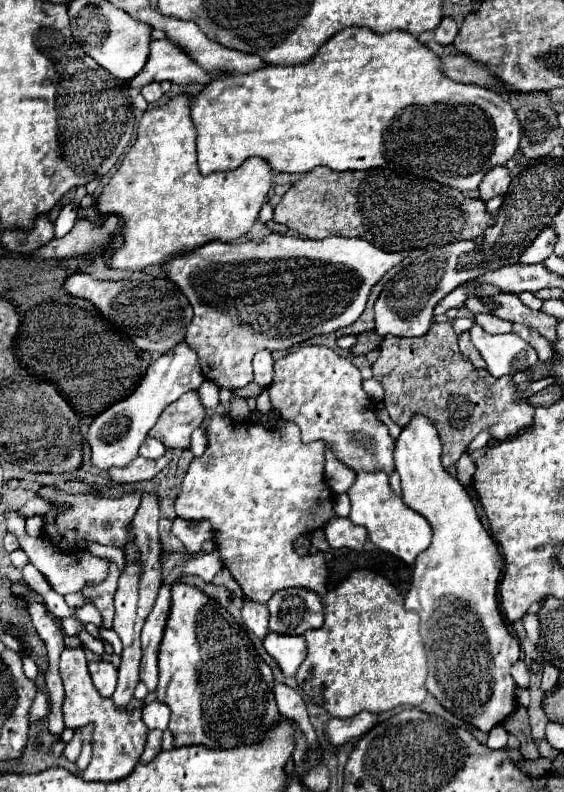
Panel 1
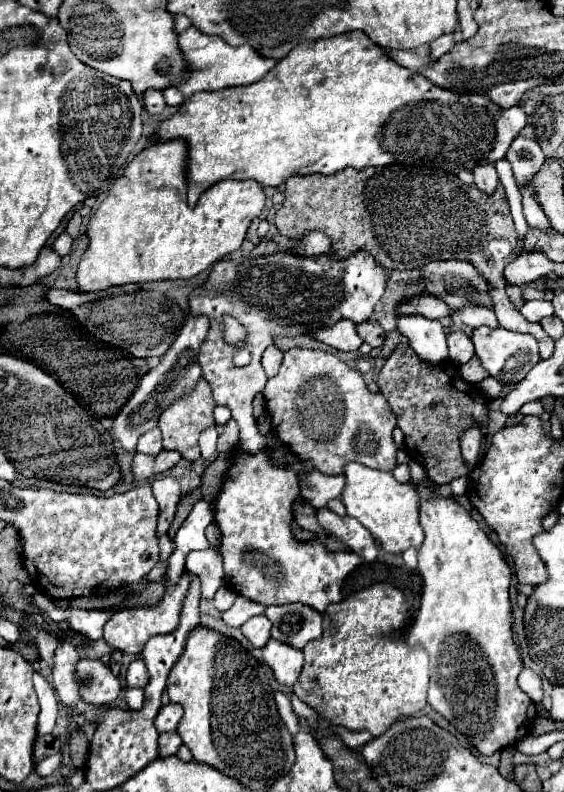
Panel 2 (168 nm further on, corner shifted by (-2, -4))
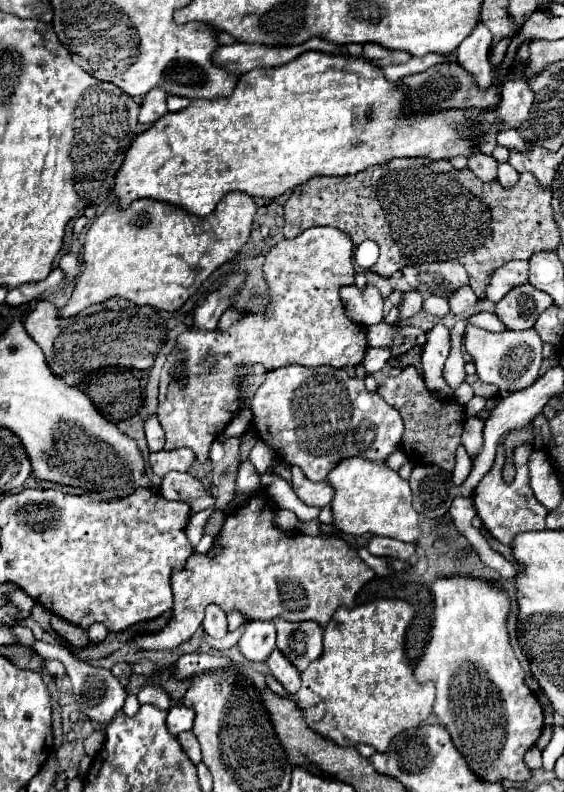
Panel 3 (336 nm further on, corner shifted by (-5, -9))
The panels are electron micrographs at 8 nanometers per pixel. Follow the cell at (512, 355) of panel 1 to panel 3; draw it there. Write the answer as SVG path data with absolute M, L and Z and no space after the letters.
M466 328L466 336L464 336L464 348L468 350L468 354L472 356L474 364L476 364L476 374L482 382L494 384L500 390L520 390L520 388L528 388L530 384L536 382L538 372L540 372L540 364L542 364L542 340L536 334L536 330L522 330L522 332L488 332L482 328Z

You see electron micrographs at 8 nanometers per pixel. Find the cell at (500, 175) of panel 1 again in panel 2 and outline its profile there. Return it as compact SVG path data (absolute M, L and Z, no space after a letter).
M489 163L489 165L477 165L473 169L473 177L475 177L475 185L483 191L483 193L491 193L495 191L497 187L497 171L495 167Z

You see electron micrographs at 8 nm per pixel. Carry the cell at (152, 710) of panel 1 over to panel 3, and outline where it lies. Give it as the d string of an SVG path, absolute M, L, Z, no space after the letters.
M182 704L174 706L168 710L168 718L166 718L166 726L168 726L168 732L172 736L178 736L180 732L186 732L192 728L192 722L194 722L194 712Z

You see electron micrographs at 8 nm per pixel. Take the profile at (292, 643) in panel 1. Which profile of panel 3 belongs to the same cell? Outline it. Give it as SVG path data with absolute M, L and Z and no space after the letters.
M274 650L268 656L268 666L270 666L270 674L290 692L296 694L300 688L300 672L294 668L294 664L290 664L290 660L286 660L286 656L282 656L282 652Z

